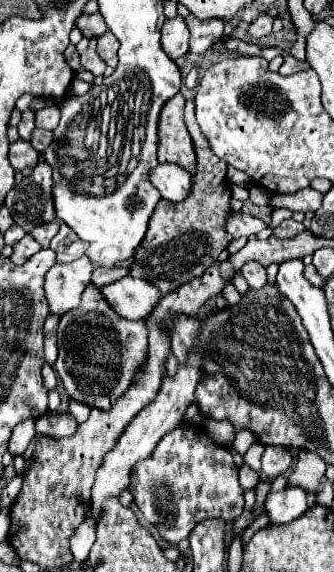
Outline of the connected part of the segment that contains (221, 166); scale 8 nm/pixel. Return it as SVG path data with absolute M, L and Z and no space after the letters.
M191 99L185 105L185 125L189 129L193 149L197 155L197 173L193 175L193 185L191 185L189 197L185 201L179 201L179 203L171 203L171 201L159 201L157 203L157 207L153 209L153 217L149 219L149 229L145 233L145 241L141 241L141 249L137 249L137 253L133 255L133 263L129 265L131 277L139 277L143 281L149 281L151 285L155 285L161 291L161 295L189 283L195 277L201 277L205 273L205 269L215 263L215 257L231 241L229 233L225 233L225 229L223 229L223 223L233 215L233 211L229 207L231 191L229 191L229 183L227 183L227 163L211 153L199 125L195 121L195 103Z

